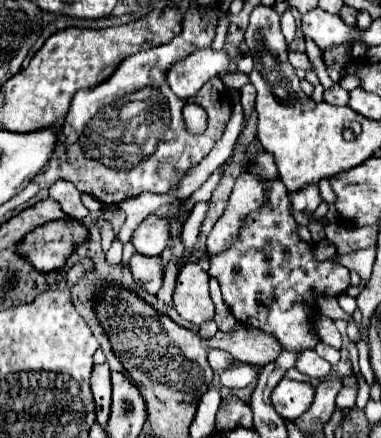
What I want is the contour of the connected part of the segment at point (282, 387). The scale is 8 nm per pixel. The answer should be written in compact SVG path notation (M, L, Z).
M285 377L271 391L271 405L285 419L297 419L299 415L303 415L303 411L307 411L313 395L315 387L311 383L301 383Z

